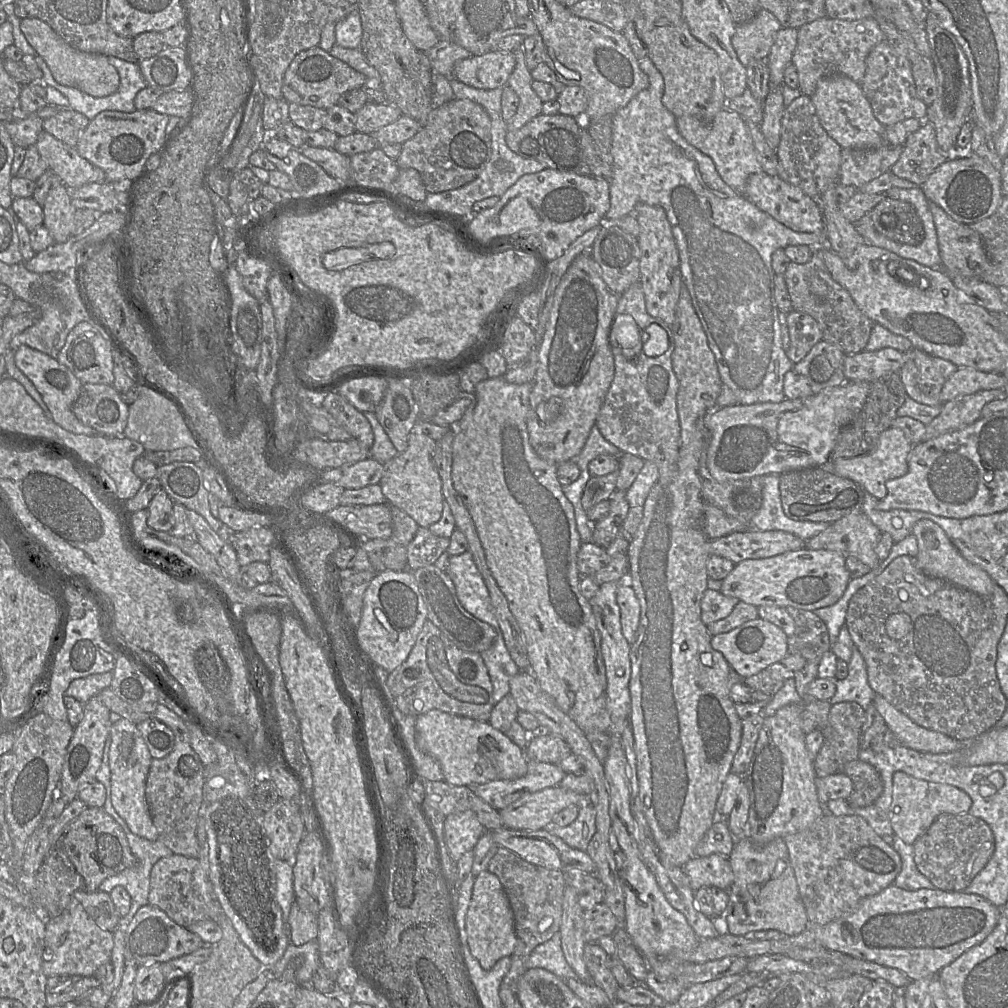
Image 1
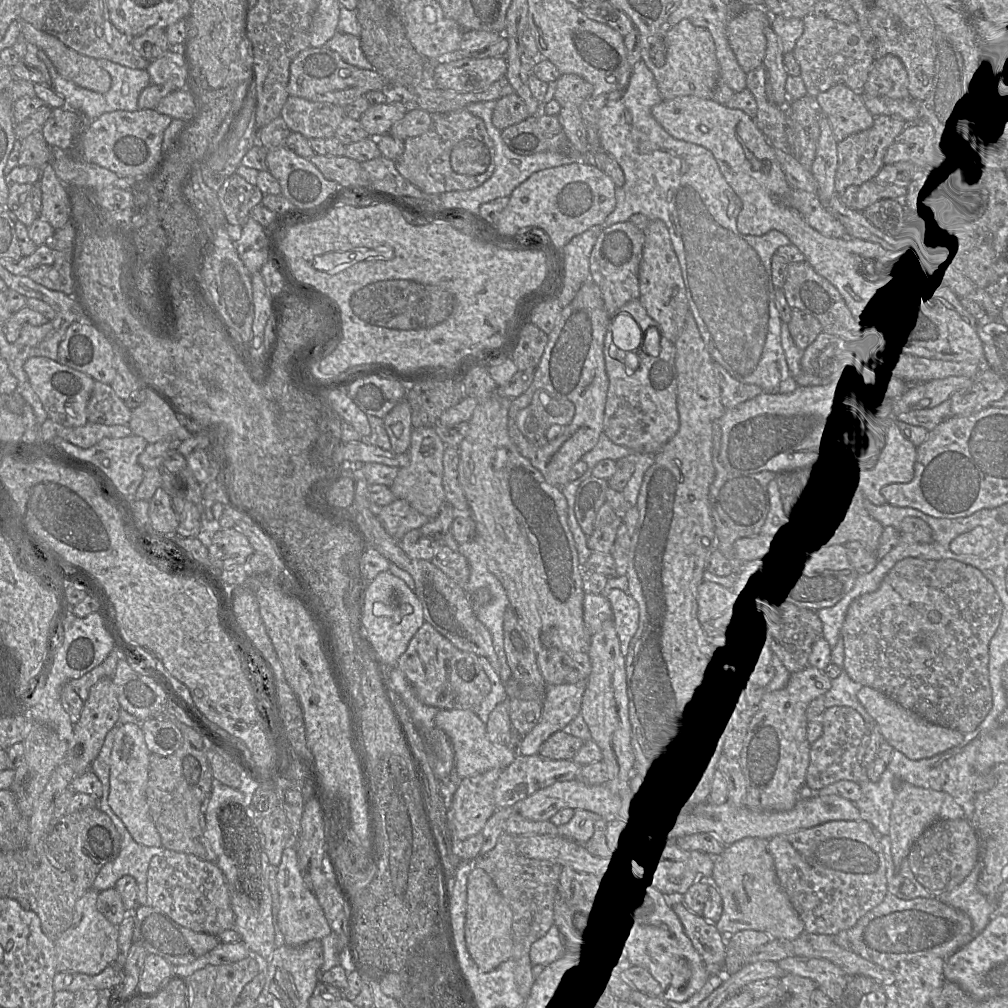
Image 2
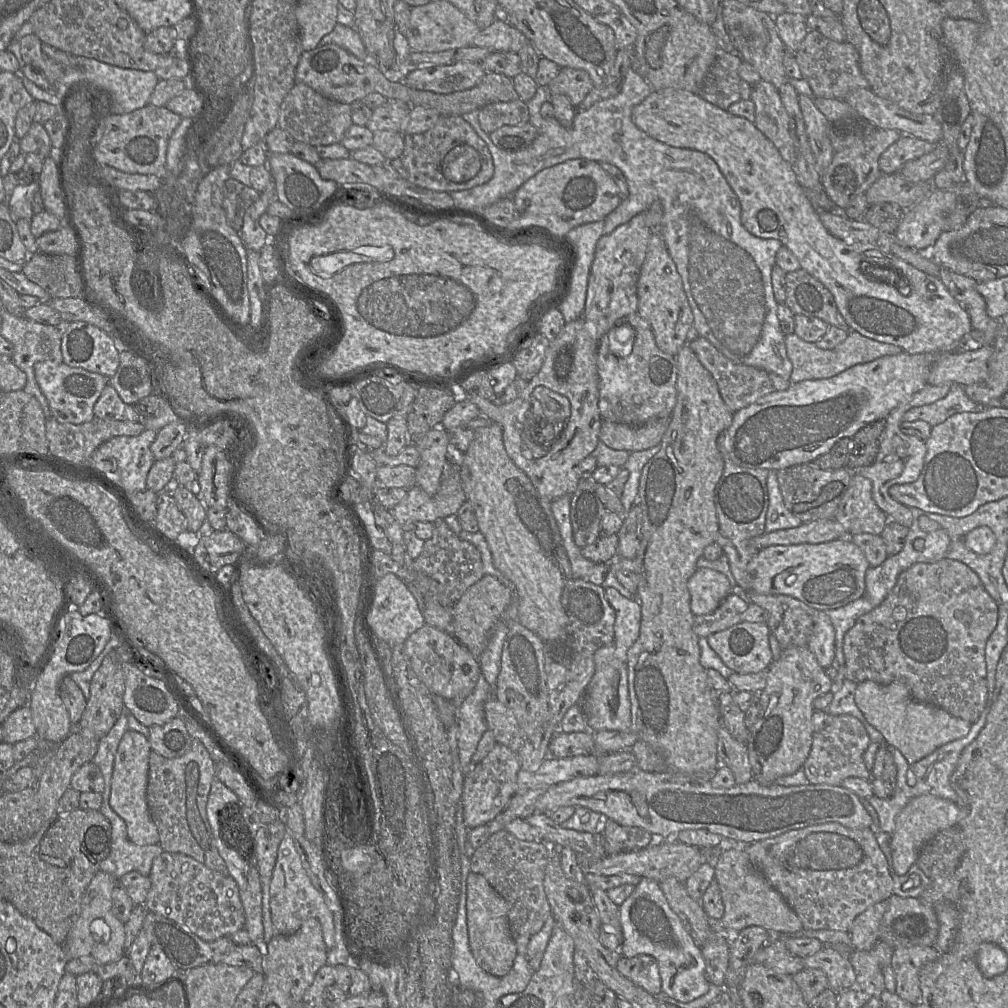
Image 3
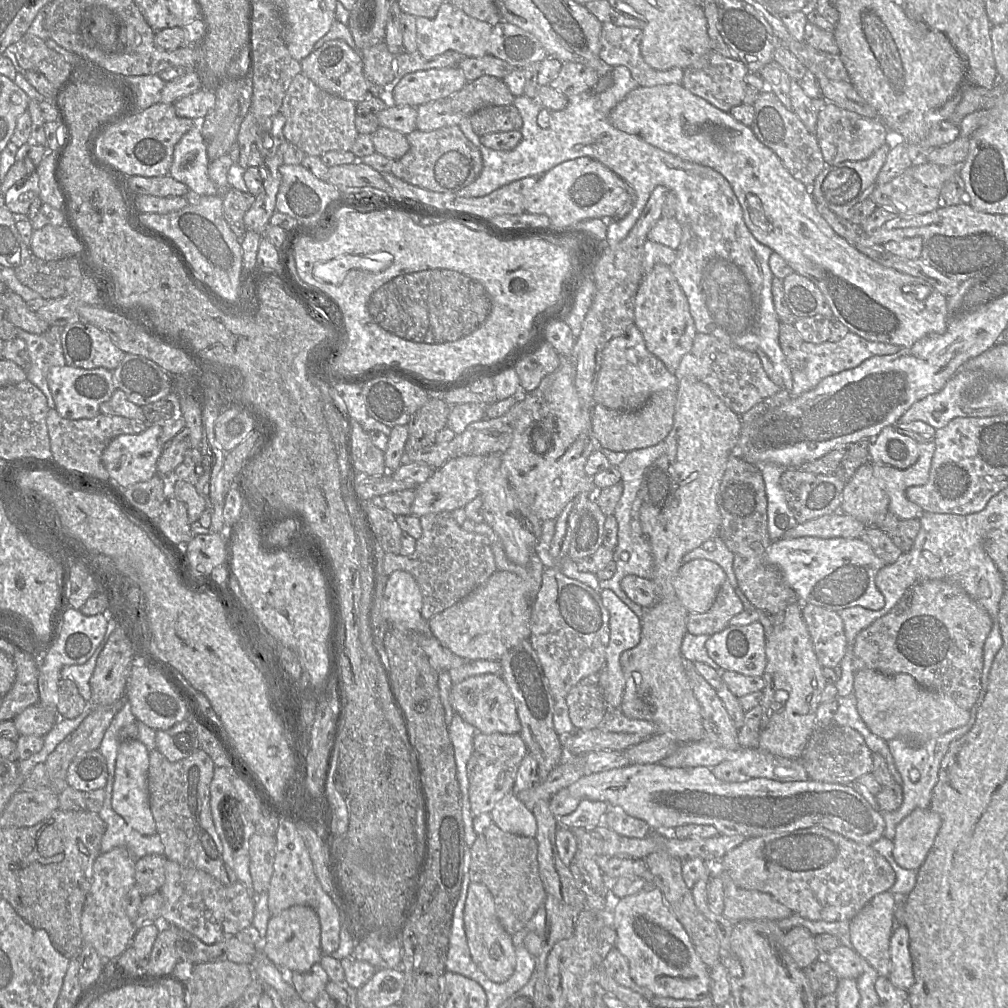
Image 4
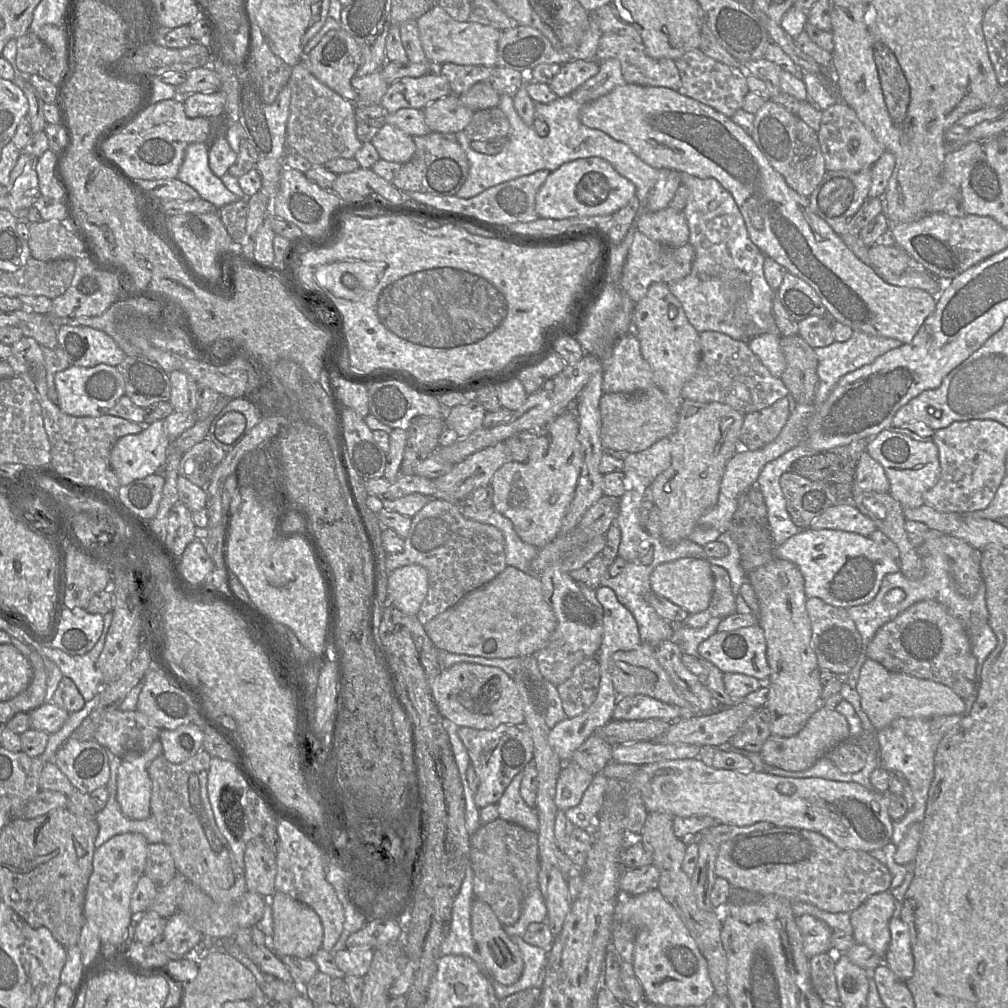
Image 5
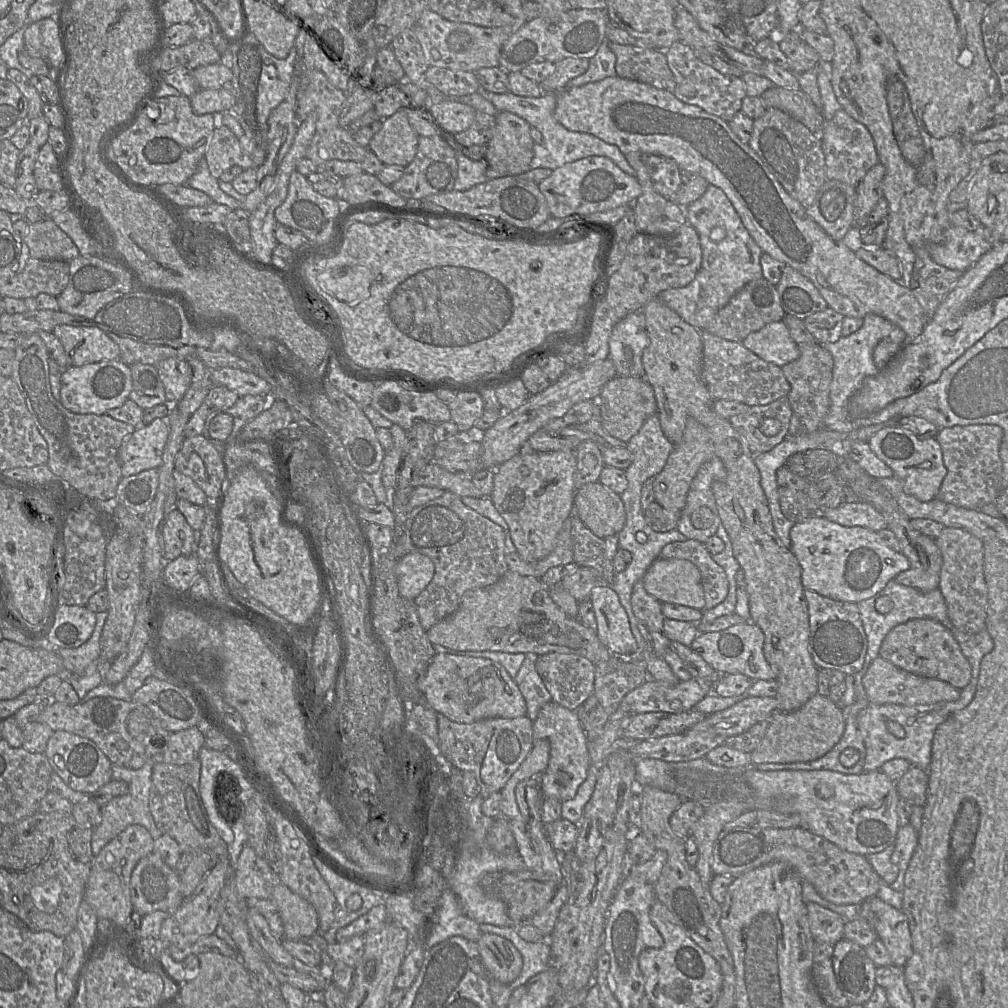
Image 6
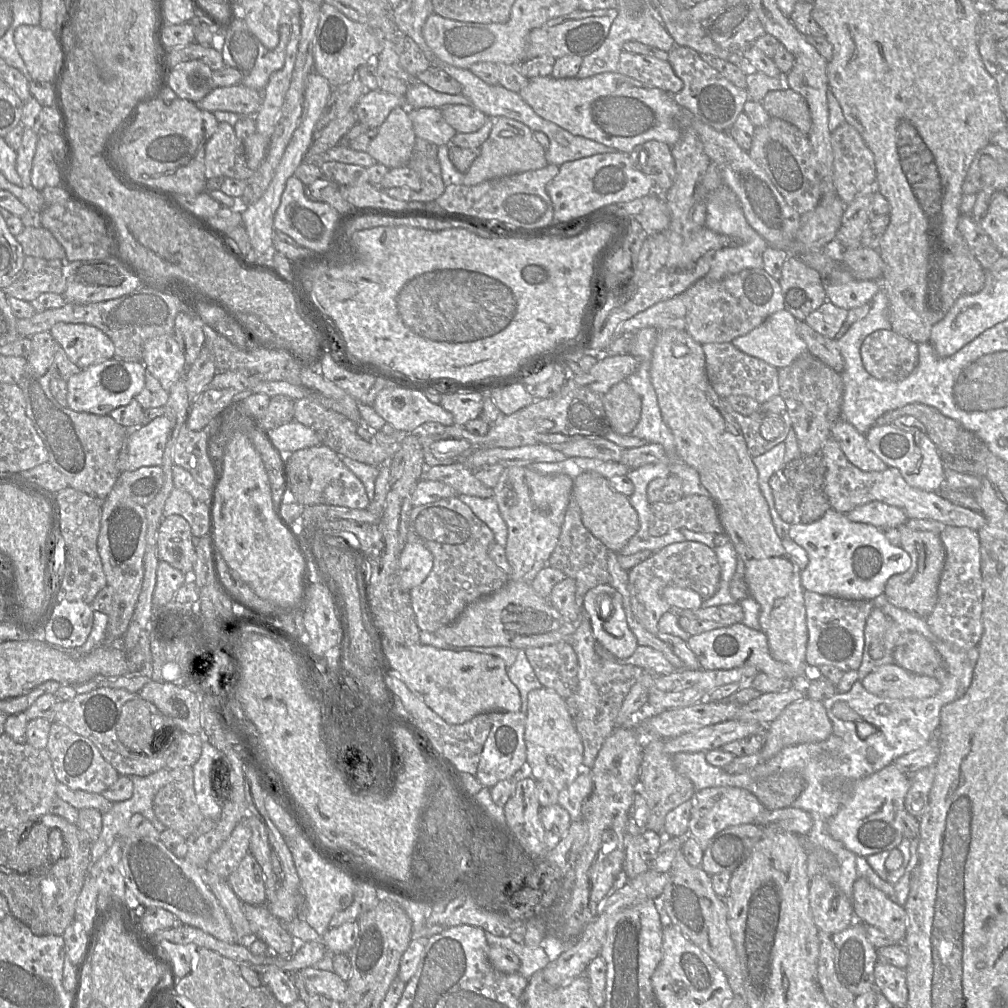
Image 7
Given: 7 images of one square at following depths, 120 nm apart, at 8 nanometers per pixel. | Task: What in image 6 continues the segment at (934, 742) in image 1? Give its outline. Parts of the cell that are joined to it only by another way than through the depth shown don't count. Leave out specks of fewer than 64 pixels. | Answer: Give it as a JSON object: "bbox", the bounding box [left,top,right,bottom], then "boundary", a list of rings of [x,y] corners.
{"bbox":[863,656,960,705],"boundary":[[[880,656],[870,664],[863,678],[863,687],[869,702],[873,704],[929,705],[937,702],[956,701],[960,696],[960,690],[951,684],[912,674],[896,667]]]}

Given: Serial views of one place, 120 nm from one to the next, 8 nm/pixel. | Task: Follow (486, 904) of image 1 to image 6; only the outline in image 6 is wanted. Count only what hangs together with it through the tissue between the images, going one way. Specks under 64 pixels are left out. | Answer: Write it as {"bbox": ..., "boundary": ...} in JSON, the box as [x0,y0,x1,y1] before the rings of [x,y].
{"bbox":[478,933,523,985],"boundary":[[[484,933],[478,942],[480,958],[487,973],[496,981],[510,985],[521,973],[523,959],[507,939]]]}

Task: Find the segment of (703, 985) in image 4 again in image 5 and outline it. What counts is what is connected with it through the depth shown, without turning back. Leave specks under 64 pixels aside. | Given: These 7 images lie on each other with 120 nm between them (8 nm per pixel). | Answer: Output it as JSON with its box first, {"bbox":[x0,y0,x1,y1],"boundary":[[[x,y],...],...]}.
{"bbox":[616,889,715,1006],"boundary":[[[658,889],[649,890],[639,895],[623,895],[616,906],[616,923],[624,923],[632,925],[637,934],[635,939],[633,968],[636,977],[644,989],[645,1000],[660,1006],[702,1006],[715,993],[714,986],[708,974],[707,962],[700,952],[695,940],[690,935],[688,929],[682,922],[673,906],[664,898]]]}

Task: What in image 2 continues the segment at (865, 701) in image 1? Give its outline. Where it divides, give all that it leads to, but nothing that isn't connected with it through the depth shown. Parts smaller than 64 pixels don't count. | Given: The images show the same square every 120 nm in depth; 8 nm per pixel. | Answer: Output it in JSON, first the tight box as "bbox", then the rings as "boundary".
{"bbox":[825,670,875,726],"boundary":[[[842,670],[839,677],[832,679],[831,689],[825,694],[825,707],[831,708],[834,706],[848,706],[856,710],[864,719],[867,726],[874,726],[875,720],[865,710],[857,694],[863,686],[860,683],[853,681],[848,674]]]}

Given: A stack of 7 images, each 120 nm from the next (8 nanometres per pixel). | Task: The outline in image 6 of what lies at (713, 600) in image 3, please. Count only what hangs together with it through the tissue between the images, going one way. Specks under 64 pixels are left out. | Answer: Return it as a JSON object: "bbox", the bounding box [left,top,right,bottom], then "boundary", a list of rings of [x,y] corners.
{"bbox":[644,558,705,610],"boundary":[[[657,558],[644,575],[646,591],[661,603],[705,610],[701,573],[685,559]]]}

